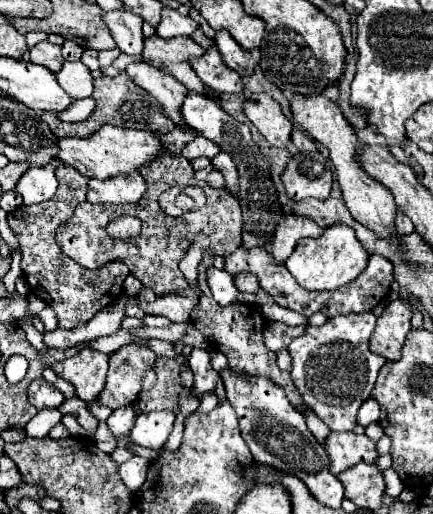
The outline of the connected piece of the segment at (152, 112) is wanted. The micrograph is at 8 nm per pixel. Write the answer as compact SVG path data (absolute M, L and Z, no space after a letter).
M121 72L115 78L105 76L105 78L95 80L95 100L97 100L95 110L91 112L91 116L85 122L75 122L75 124L61 122L55 114L43 114L41 118L45 120L47 126L51 126L51 130L59 138L67 138L67 136L71 136L71 138L87 138L87 136L99 132L99 128L103 124L149 130L149 132L159 132L159 134L167 134L167 132L171 132L175 128L175 122L163 114L161 104L147 90L143 90L139 84L131 82L125 72Z

